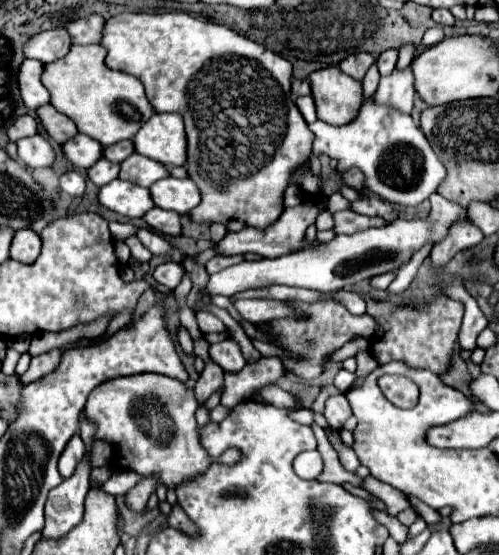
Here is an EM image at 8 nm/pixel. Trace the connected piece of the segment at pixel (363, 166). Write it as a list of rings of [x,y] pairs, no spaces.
[[[374,96],[366,100],[354,124],[334,128],[316,120],[310,124],[310,130],[314,138],[330,138],[330,158],[338,158],[334,168],[336,176],[342,176],[350,168],[358,168],[364,174],[364,186],[390,204],[418,206],[428,200],[446,178],[444,164],[438,160],[424,132],[412,122],[410,114],[376,104]]]

